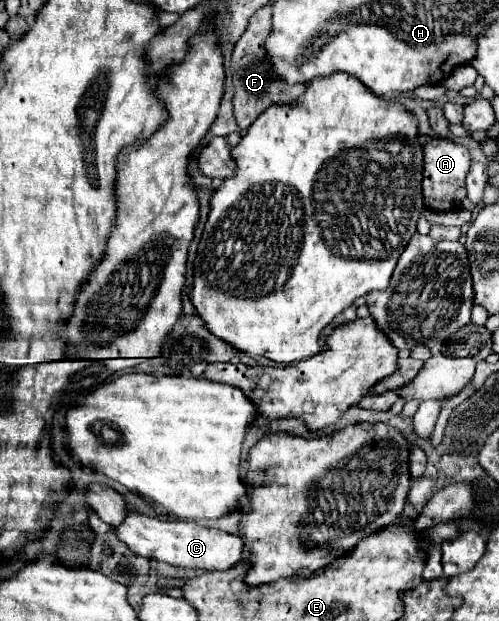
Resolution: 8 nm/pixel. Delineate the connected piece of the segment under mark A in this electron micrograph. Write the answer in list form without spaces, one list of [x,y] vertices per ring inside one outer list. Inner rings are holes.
[[[432,139],[424,145],[424,203],[432,211],[452,211],[462,205],[466,199],[466,175],[470,171],[470,153],[464,145],[458,145],[450,139]]]

